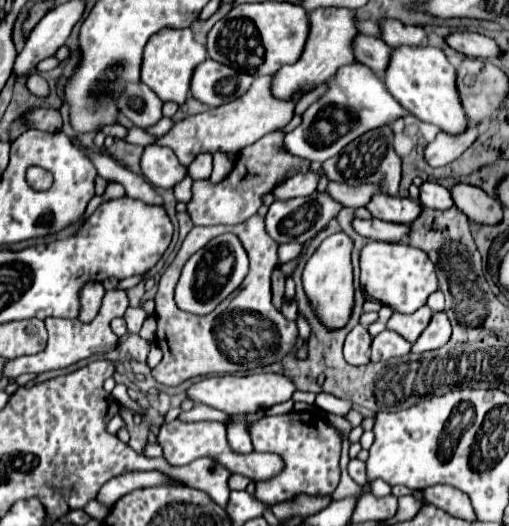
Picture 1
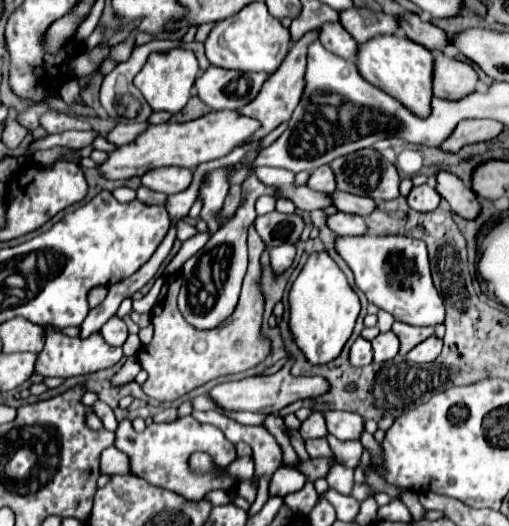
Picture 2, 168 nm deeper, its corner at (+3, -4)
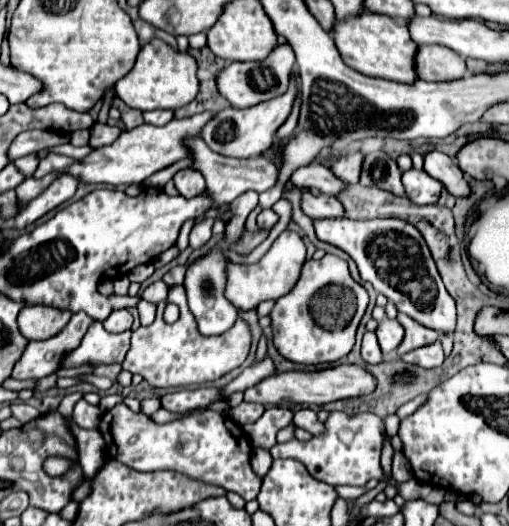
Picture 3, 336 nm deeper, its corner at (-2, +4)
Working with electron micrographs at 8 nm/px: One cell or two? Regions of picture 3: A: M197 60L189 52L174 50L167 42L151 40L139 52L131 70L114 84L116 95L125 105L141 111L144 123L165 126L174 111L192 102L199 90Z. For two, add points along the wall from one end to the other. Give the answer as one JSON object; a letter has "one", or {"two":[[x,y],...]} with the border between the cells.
{"A":{"two":[[173,111],[167,108],[158,108],[141,112]]}}

